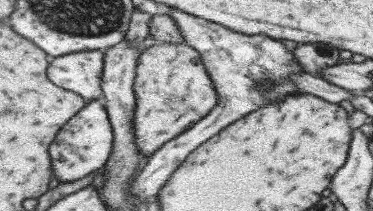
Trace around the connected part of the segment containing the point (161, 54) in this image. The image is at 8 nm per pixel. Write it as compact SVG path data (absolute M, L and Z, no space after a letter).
M159 42L157 45L144 47L138 61L135 93L138 102L136 116L134 116L136 117L134 131L136 131L136 143L138 143L142 158L147 158L147 155L150 158L154 153L159 152L172 139L179 137L199 123L200 119L206 117L218 104L218 94L215 92L211 74L208 74L207 66L204 66L202 55L188 43Z

